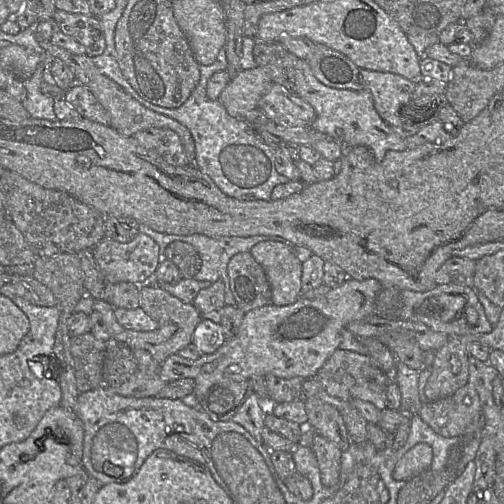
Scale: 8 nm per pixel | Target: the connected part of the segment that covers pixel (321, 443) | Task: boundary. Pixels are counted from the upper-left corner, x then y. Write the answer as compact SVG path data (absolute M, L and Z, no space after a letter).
M320 434L312 440L312 450L316 456L322 484L329 488L338 484L342 451Z

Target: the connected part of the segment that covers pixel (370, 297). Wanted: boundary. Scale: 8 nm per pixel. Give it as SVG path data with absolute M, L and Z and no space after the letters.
M347 277L343 284L313 300L300 297L290 305L256 308L245 313L237 334L215 352L202 354L196 360L173 354L160 365L159 375L166 382L193 379L192 393L200 403L210 388L224 381L250 380L268 374L284 379L311 378L339 348L342 332L349 323L375 315L375 301L381 289L376 279Z

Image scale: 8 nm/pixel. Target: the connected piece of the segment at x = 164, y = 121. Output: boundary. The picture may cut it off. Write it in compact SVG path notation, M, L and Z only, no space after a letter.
M39 38L38 40L48 57L63 61L73 70L77 82L76 84L87 87L93 93L99 103L107 111L110 119L109 125L119 134L132 137L137 132L149 128L172 129L179 135L190 160L190 164L194 164L195 142L190 131L184 125L166 115L159 114L141 105L125 92L120 85L102 74L99 68L94 64L93 57L87 54L77 55L52 44L50 41L41 40Z

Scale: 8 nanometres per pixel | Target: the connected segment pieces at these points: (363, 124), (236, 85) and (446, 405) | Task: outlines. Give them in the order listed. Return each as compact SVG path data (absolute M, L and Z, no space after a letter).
M298 59L295 64L293 92L307 102L316 113L310 128L337 141L344 148L364 146L372 151L376 161L382 161L388 151L407 149L404 139L378 115L370 92L325 86L313 75L309 64L303 59Z
M261 67L240 70L220 94L219 101L229 116L243 118L258 103L272 84L268 73Z
M469 383L452 396L422 404L419 417L436 434L446 437L479 436L482 407Z

